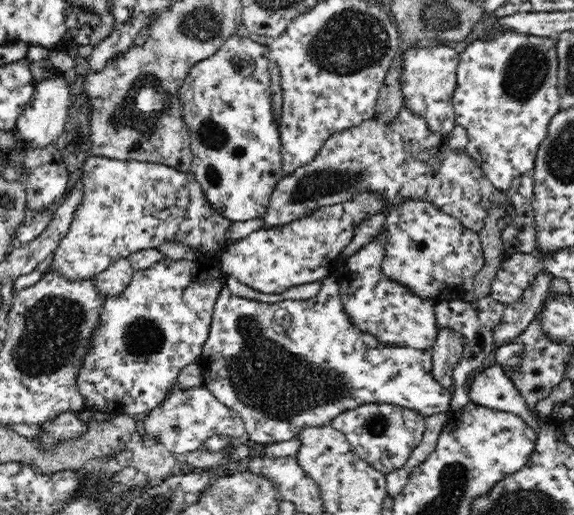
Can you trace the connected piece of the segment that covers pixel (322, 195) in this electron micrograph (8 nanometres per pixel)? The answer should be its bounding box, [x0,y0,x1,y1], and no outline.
[260,107,514,234]

